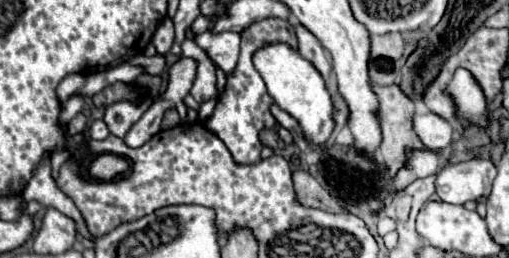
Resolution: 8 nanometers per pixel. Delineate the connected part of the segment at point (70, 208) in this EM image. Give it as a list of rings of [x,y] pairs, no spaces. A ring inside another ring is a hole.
[[[45,153],[41,163],[37,165],[37,169],[33,171],[29,183],[23,189],[23,199],[25,201],[39,201],[45,207],[53,207],[61,213],[65,213],[67,217],[77,217],[77,229],[81,235],[89,237],[87,233],[87,225],[85,219],[81,217],[79,209],[75,207],[75,203],[57,187],[53,175],[51,175],[51,153]]]

